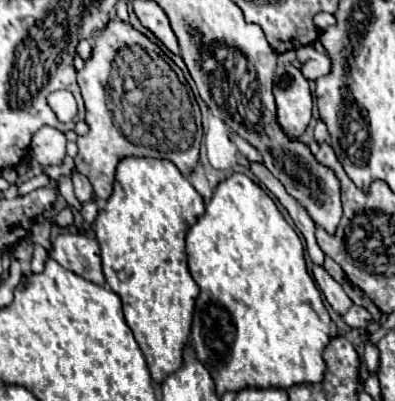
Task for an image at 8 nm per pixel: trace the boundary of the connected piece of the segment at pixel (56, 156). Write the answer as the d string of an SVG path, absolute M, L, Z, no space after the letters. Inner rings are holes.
M41 127L31 141L29 147L29 155L33 157L33 161L37 161L41 167L51 167L51 165L59 165L63 161L63 157L67 155L65 151L65 135L53 127Z

